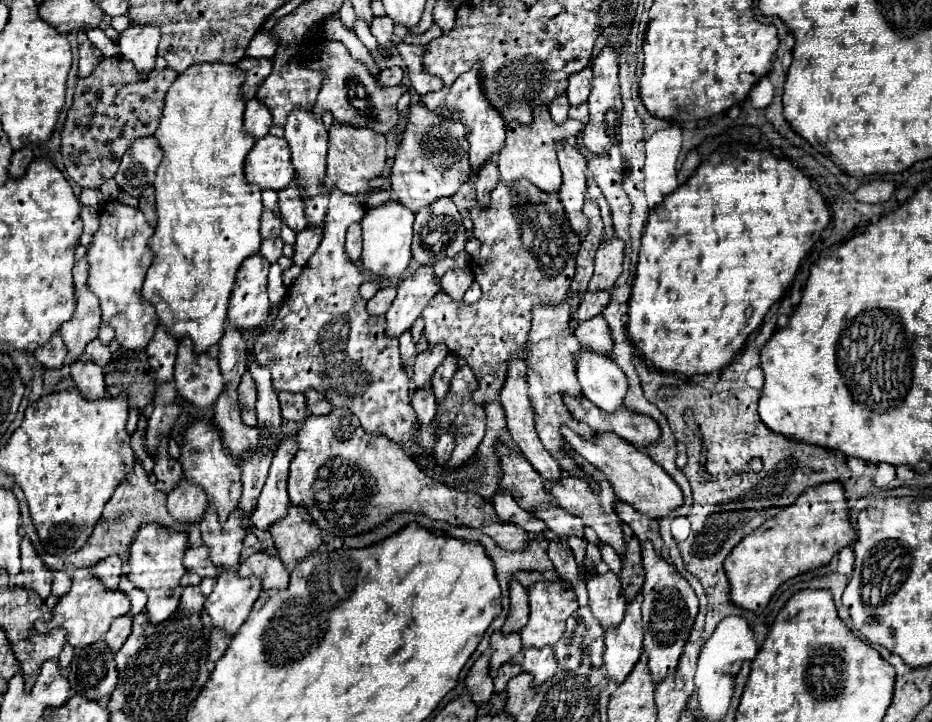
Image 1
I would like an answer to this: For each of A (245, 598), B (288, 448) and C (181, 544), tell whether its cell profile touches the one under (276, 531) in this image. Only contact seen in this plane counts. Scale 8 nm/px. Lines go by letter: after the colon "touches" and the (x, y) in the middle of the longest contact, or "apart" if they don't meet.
A: apart
B: touches (279, 519)
C: apart

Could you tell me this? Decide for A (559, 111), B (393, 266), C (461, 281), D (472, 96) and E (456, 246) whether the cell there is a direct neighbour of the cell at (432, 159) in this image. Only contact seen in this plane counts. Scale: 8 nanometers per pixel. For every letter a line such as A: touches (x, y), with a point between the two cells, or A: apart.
A: apart
B: touches (403, 205)
C: apart
D: touches (461, 122)
E: touches (433, 202)

